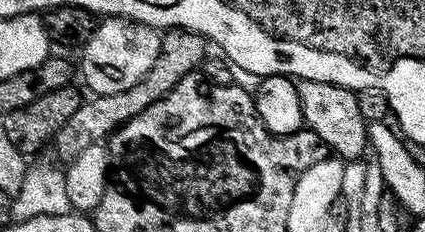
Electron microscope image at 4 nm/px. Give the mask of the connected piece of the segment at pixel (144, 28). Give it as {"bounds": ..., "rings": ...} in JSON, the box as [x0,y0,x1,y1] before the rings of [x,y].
{"bounds":[80,17,162,95],"rings":[[[103,17],[81,47],[80,78],[86,81],[91,95],[124,94],[152,68],[156,56],[160,56],[161,43],[162,34],[153,26],[131,18]]]}

